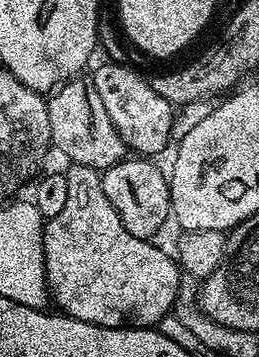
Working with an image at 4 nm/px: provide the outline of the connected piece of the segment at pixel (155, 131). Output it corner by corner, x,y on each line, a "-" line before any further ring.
105,62
92,75
92,83
96,94
100,94
100,102
104,102
104,110
108,110
108,118
112,118
112,126
120,134
127,149
142,158
158,158
171,143
170,131
176,115
175,105
170,104
153,89
151,81
140,73
133,72
133,67
124,64

